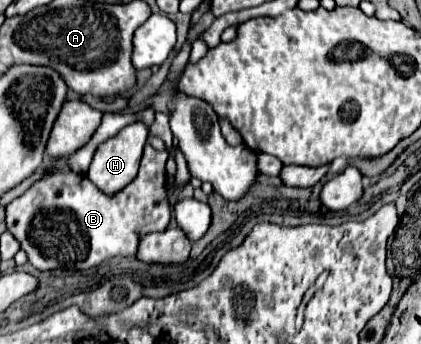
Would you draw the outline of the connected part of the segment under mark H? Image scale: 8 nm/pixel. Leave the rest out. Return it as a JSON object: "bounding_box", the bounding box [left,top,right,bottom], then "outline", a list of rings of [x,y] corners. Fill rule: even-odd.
{"bounding_box":[87,122,147,196],"outline":[[[135,122],[135,124],[129,124],[129,126],[121,128],[121,132],[117,136],[113,136],[113,138],[105,140],[103,144],[99,144],[99,148],[95,152],[95,158],[89,166],[87,178],[101,192],[105,192],[109,196],[123,190],[137,176],[137,168],[139,168],[139,160],[141,160],[141,154],[143,154],[145,138],[147,138],[147,126],[141,124],[141,122]]]}

